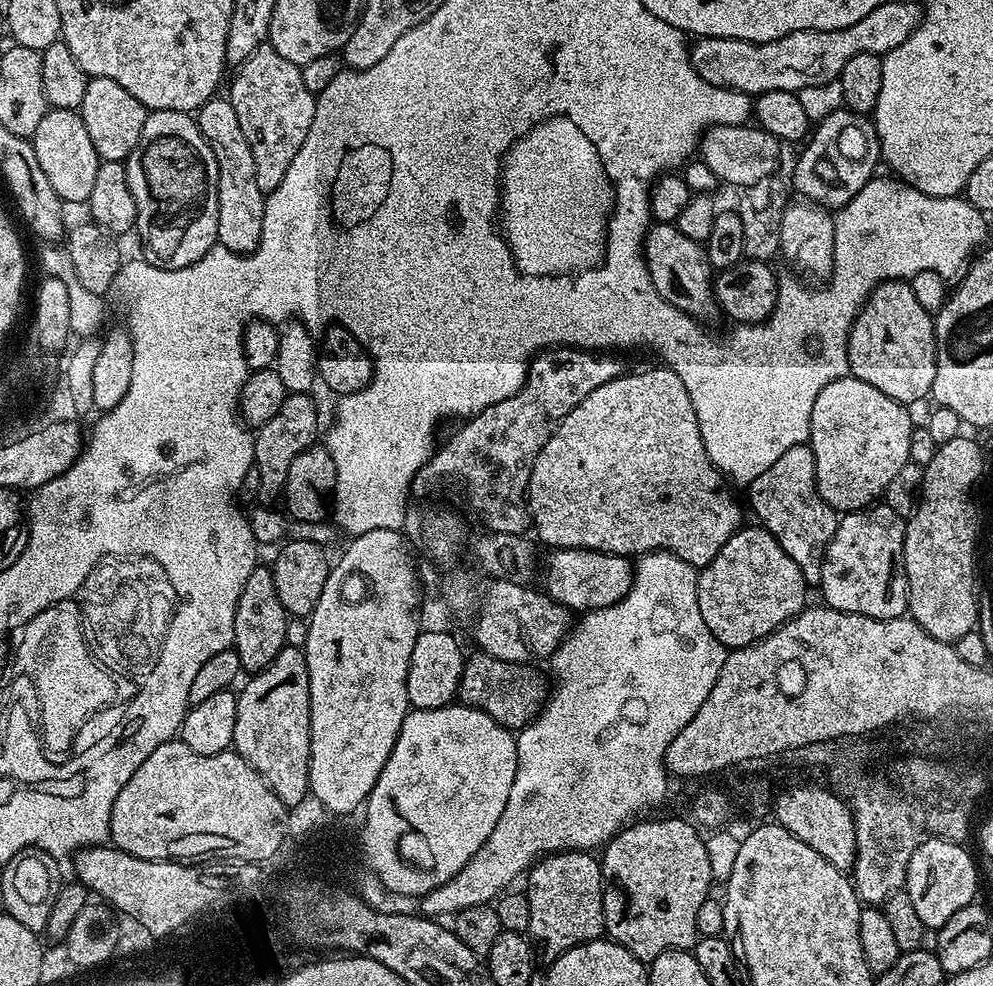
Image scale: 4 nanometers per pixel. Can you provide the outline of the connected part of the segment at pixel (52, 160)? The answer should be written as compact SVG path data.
M54 108L38 122L38 130L30 137L34 154L38 154L38 163L42 166L42 171L46 173L50 186L54 186L54 194L65 205L83 205L90 198L90 189L94 186L94 177L98 174L98 166L101 159L94 150L94 142L90 142L90 133L86 130L86 122L82 122L79 111L62 110Z

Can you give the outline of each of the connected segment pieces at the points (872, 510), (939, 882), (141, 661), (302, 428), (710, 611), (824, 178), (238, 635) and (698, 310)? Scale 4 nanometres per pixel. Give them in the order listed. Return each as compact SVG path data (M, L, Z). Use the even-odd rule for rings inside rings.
M883 502L873 503L856 512L846 512L839 517L834 538L824 551L822 574L818 591L824 595L823 603L834 610L850 614L862 614L879 620L893 620L904 616L908 610L908 579L904 569L904 529L905 517L899 516Z
M925 838L917 843L914 854L910 854L910 866L906 870L903 891L908 892L915 913L924 923L925 929L939 930L958 910L973 903L976 896L976 864L963 843Z
M107 556L102 558L90 570L86 581L77 592L78 603L84 614L84 637L92 656L105 669L113 674L132 670L149 669L155 665L154 654L160 644L162 632L168 632L169 622L175 611L176 592L166 577L166 572L159 560L151 556Z
M291 393L282 402L282 410L270 418L270 422L259 425L255 433L256 458L254 476L260 479L260 488L270 495L279 497L286 486L286 474L290 474L290 462L302 454L302 450L317 443L316 431L320 428L320 416L316 413L313 397L305 393Z
M759 526L741 527L739 532L732 535L718 550L718 554L702 569L696 578L698 590L698 610L702 610L702 622L718 638L725 649L745 648L756 644L759 640L769 636L776 628L781 628L787 620L792 620L798 613L804 611L810 585L804 581L802 570L794 566L794 558L778 546L778 542L765 528Z
M846 107L819 121L804 146L796 160L792 180L790 176L791 187L797 197L829 210L843 210L846 202L873 179L872 171L881 163L875 123L865 113L851 112Z
M257 566L250 574L250 578L246 578L246 586L242 586L242 598L238 598L238 610L234 610L232 647L235 648L241 669L245 673L261 672L267 664L274 662L274 658L278 658L280 651L288 644L290 631L288 623L290 623L290 617L288 611L282 606L282 602L278 600L278 586L274 586L274 574L271 567Z
M653 223L644 238L644 261L658 294L662 294L670 306L678 306L678 310L700 322L707 321L707 316L717 315L718 305L712 295L714 269L701 241L686 238L675 223Z

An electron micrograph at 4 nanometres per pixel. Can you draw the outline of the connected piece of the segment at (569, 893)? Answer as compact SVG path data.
M569 850L545 855L532 865L527 880L530 920L526 932L539 963L541 960L544 966L550 966L563 952L605 935L604 875L600 872L599 859L591 851Z

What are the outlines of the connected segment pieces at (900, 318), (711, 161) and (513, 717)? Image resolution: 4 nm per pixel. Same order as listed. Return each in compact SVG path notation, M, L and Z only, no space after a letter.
M885 280L869 294L848 335L848 371L905 406L931 393L936 373L934 316L922 310L911 283Z
M715 124L704 129L698 145L699 159L716 175L717 181L737 184L737 189L749 188L762 178L777 175L780 164L781 141L759 126L744 124Z
M479 650L473 653L464 662L458 693L459 703L490 714L490 718L509 730L519 730L532 723L540 715L540 710L550 695L550 684L544 681L543 674L536 666L511 664Z

